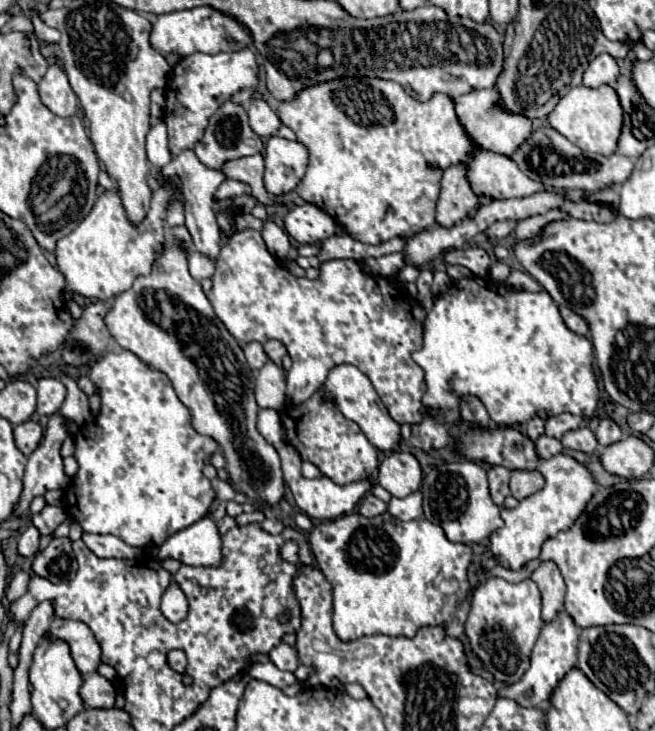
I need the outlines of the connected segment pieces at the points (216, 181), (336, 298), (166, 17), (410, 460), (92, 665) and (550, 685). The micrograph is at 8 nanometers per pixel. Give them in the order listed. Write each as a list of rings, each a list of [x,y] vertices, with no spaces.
[[[193,152],[179,154],[175,160],[162,168],[162,174],[165,176],[178,175],[183,185],[183,196],[185,196],[185,224],[191,232],[193,244],[197,246],[199,252],[217,258],[219,246],[221,246],[221,232],[217,228],[217,234],[211,234],[217,226],[217,218],[213,212],[213,192],[228,178],[220,171],[211,170],[201,162],[197,162],[197,156]]]
[[[251,228],[239,230],[229,236],[217,258],[211,304],[215,314],[237,338],[239,344],[247,344],[253,340],[263,344],[269,338],[275,338],[281,344],[285,344],[293,360],[293,400],[303,402],[305,398],[309,398],[325,382],[331,368],[339,364],[353,364],[371,380],[393,420],[397,420],[399,424],[421,422],[427,414],[425,406],[421,404],[425,380],[423,370],[413,362],[411,352],[421,348],[425,310],[419,304],[405,298],[405,294],[401,294],[401,290],[393,286],[389,278],[373,278],[373,274],[365,274],[355,260],[325,262],[325,266],[319,266],[319,272],[321,276],[317,280],[295,278],[275,256],[269,254],[261,232]]]
[[[209,6],[161,14],[157,16],[157,22],[153,24],[153,30],[151,30],[151,46],[161,54],[167,54],[167,52],[175,52],[179,56],[189,56],[193,52],[215,54],[221,50],[239,50],[249,44],[251,44],[251,38],[247,30],[235,18],[229,18]]]
[[[391,452],[379,464],[379,484],[391,492],[395,498],[405,498],[419,490],[421,486],[421,468],[413,454],[409,452]]]
[[[53,618],[47,634],[53,640],[63,640],[69,644],[71,656],[81,674],[95,672],[97,666],[101,664],[101,648],[89,626],[85,626],[83,622]]]
[[[567,612],[557,614],[557,618],[553,622],[543,626],[539,640],[537,640],[533,654],[531,654],[531,666],[525,672],[525,676],[521,678],[521,682],[517,682],[513,686],[499,688],[498,697],[511,698],[519,706],[525,706],[525,708],[547,702],[551,698],[553,690],[557,688],[557,684],[577,664],[577,638],[579,638],[579,630],[573,624],[573,620],[569,618],[569,614]]]

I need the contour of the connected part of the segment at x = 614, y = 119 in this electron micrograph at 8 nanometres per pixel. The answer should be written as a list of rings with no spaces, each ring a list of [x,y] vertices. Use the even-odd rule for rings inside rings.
[[[575,86],[565,98],[561,98],[561,102],[549,114],[551,128],[555,128],[559,134],[563,134],[581,150],[603,154],[603,156],[609,156],[617,150],[621,122],[623,122],[623,110],[617,92],[611,86],[599,86],[599,88]]]

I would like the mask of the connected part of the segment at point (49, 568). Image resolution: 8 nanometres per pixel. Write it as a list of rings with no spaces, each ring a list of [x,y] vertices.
[[[53,538],[45,550],[41,550],[33,560],[33,574],[53,582],[71,582],[77,574],[77,560],[71,550],[69,538]]]

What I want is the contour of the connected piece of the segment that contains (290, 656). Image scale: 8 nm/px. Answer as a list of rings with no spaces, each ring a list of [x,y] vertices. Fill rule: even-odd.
[[[281,644],[277,648],[273,648],[269,652],[269,658],[271,662],[281,668],[281,670],[289,670],[289,672],[295,672],[297,666],[299,666],[299,656],[297,656],[297,650],[289,644]]]

